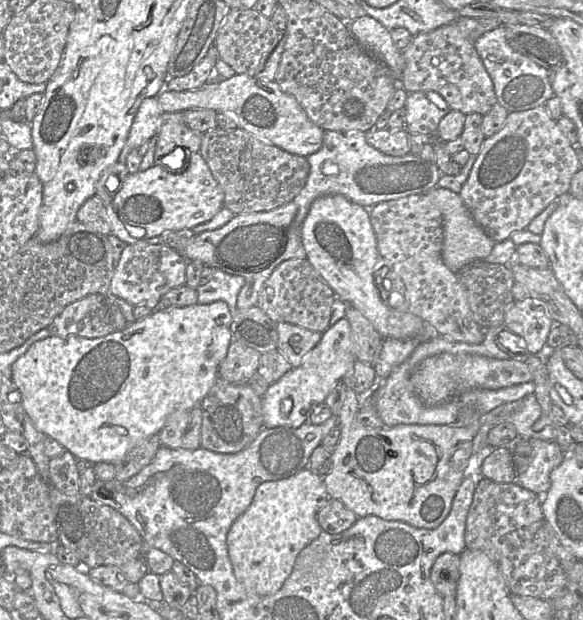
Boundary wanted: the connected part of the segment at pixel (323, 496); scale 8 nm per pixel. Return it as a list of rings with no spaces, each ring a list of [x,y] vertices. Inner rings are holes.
[[[308,468],[291,477],[259,485],[251,504],[235,520],[227,536],[234,575],[248,592],[267,596],[282,588],[300,552],[322,532],[317,515],[329,498],[323,477]]]

